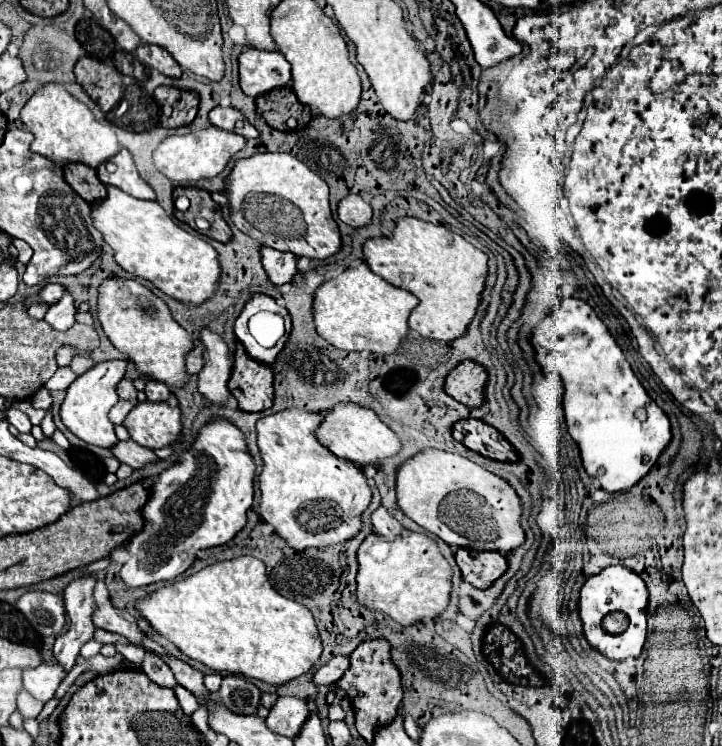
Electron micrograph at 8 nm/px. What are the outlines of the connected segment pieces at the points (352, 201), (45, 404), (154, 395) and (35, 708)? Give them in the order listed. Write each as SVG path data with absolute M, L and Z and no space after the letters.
M346 195L338 203L338 219L350 227L368 225L372 217L372 207L360 195Z
M43 387L40 391L34 394L31 403L36 409L48 410L52 405L52 397L49 391Z
M150 379L146 383L146 389L144 389L148 401L168 401L170 399L170 389L166 383L160 383L160 381L154 381Z
M22 689L18 693L18 711L20 711L20 715L24 719L32 719L32 717L36 717L42 711L42 705L26 689Z

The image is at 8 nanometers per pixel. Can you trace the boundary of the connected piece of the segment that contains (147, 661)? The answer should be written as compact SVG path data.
M146 655L144 657L144 663L142 663L142 669L144 673L158 685L164 685L164 687L170 687L174 689L176 687L176 679L172 675L172 671L168 669L168 665L158 659L158 657L152 657L152 655Z

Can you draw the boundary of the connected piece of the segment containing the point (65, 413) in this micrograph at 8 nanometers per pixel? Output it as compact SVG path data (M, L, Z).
M124 359L100 361L92 369L88 369L80 377L76 377L72 381L72 385L66 389L66 397L60 407L60 419L68 427L68 431L72 431L78 439L98 445L98 447L106 447L106 449L118 441L114 435L114 425L108 419L108 411L118 401L116 385L124 377L126 365L128 363Z

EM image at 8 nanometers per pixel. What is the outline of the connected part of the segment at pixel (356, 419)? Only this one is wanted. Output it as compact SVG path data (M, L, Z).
M336 403L332 409L322 411L322 425L314 431L318 441L330 449L330 453L348 459L356 465L372 465L382 461L384 457L390 457L398 453L400 441L398 437L378 419L378 415L372 409L360 407L356 403Z

